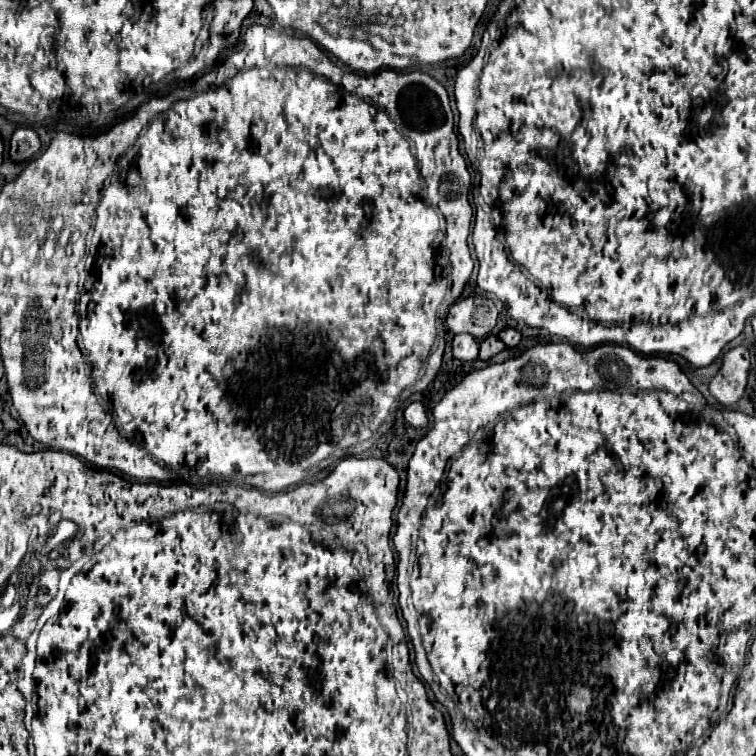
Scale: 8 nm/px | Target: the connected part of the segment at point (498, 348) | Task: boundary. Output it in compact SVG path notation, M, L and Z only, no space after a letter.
M489 335L489 337L485 337L481 343L479 343L479 359L481 361L489 361L493 355L497 355L497 353L501 353L503 349L505 349L505 343L499 339L499 337L495 337L495 335Z

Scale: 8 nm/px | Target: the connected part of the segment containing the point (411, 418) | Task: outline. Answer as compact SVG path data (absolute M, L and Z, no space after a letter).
M419 401L411 403L411 405L405 409L403 417L405 417L405 421L407 421L411 427L425 427L425 425L427 425L425 407L423 407L423 403L419 403Z

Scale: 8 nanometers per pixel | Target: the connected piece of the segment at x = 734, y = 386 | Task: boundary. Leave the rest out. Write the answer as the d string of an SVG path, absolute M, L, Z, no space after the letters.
M733 347L723 355L721 369L709 383L709 393L721 405L733 405L745 391L747 377L749 377L749 351L745 347Z

